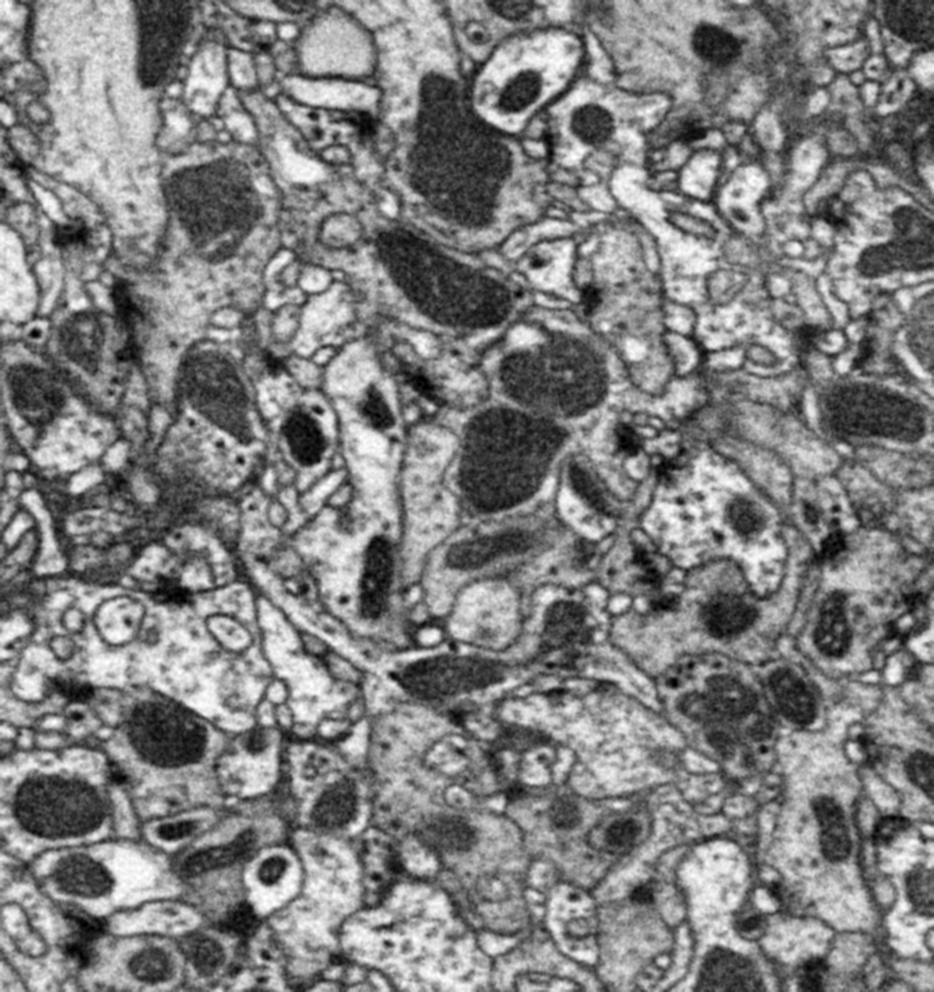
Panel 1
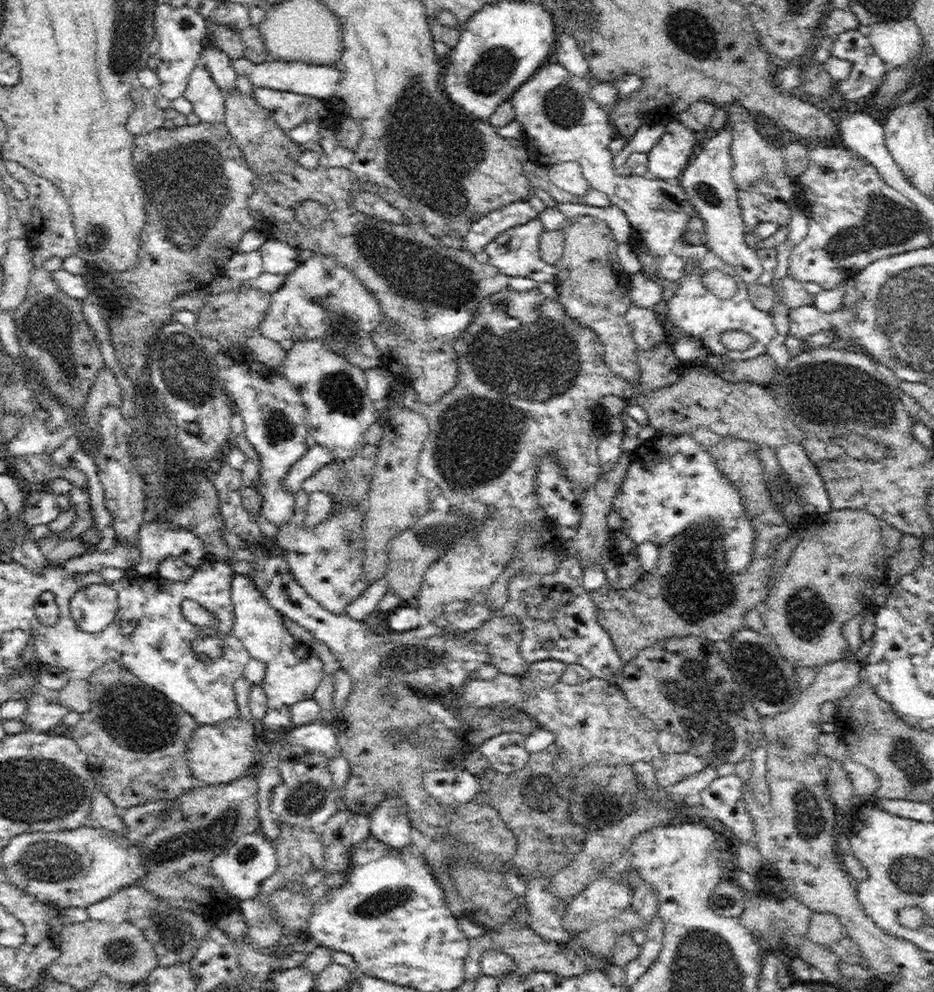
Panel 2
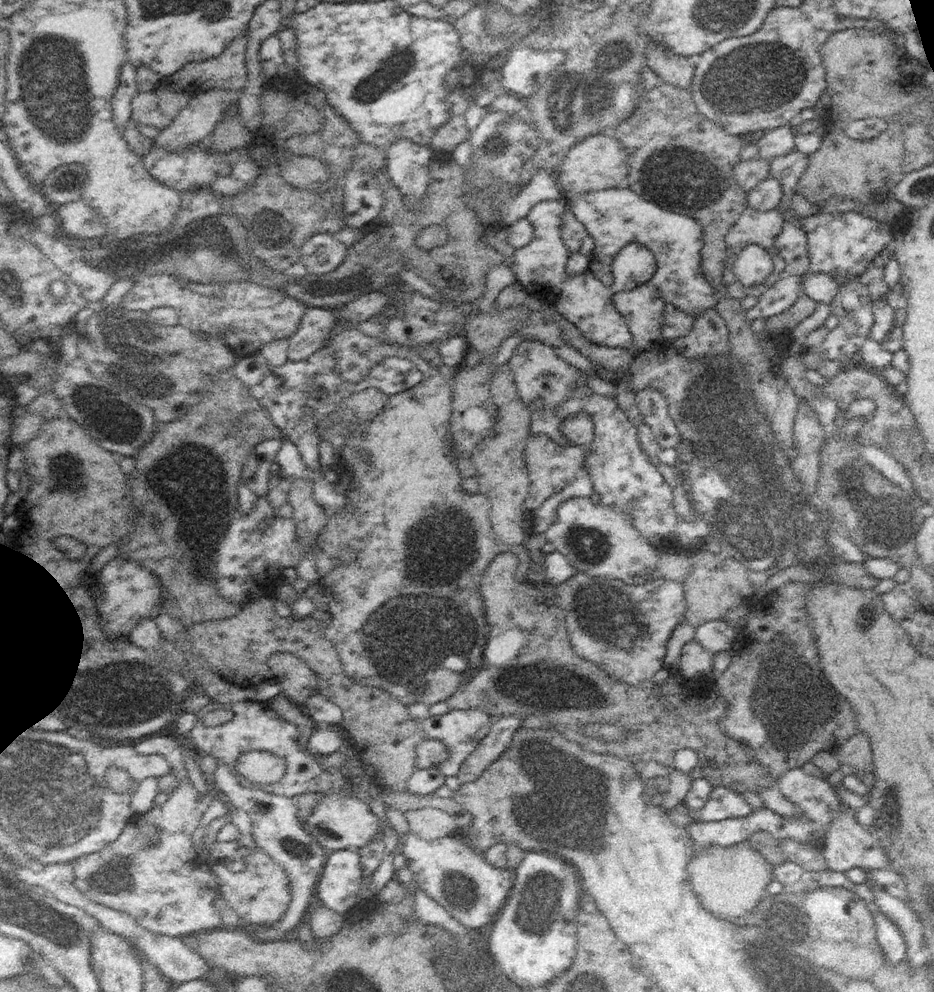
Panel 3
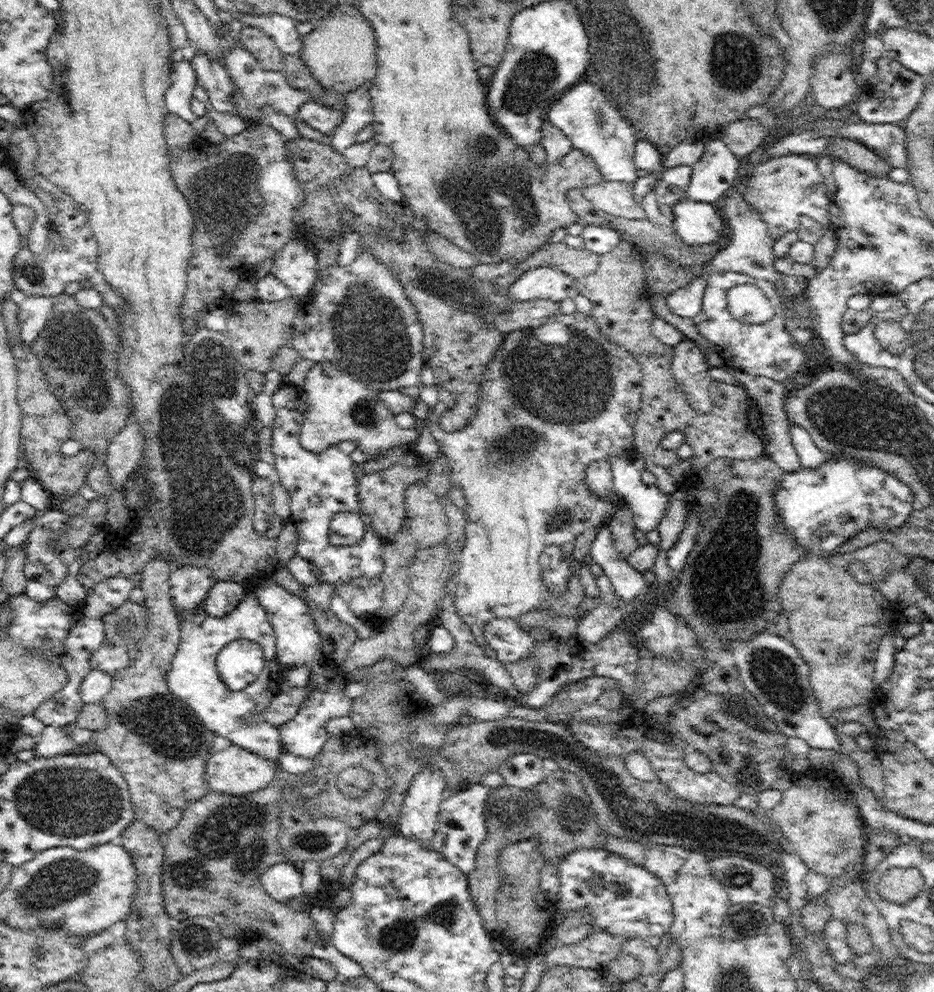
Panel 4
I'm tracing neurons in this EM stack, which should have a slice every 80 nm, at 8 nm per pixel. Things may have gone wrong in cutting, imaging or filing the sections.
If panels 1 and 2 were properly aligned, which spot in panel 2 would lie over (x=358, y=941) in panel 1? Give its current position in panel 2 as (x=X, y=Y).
(x=332, y=924)

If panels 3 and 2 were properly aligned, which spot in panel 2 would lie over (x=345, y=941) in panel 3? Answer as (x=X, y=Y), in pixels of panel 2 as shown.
(x=689, y=92)

